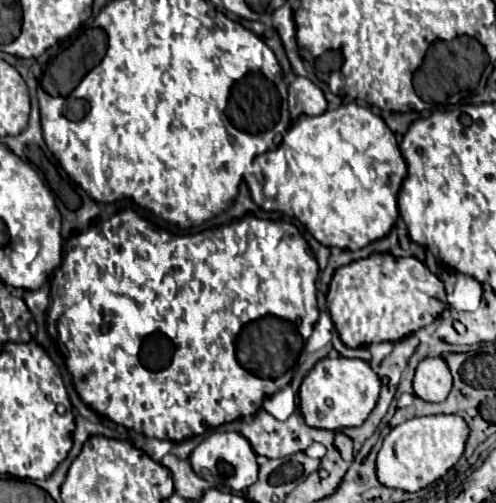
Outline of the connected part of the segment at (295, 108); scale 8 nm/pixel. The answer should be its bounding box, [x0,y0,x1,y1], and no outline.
[288,76,327,121]

